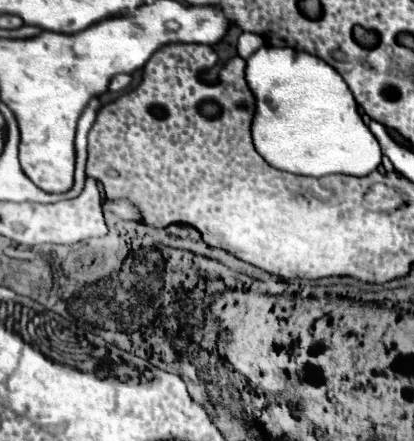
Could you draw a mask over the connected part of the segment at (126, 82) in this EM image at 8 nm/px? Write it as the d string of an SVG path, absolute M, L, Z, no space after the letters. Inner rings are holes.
M116 74L112 80L110 80L110 86L108 86L108 90L110 92L122 92L122 90L126 90L131 84L132 77L128 74Z

